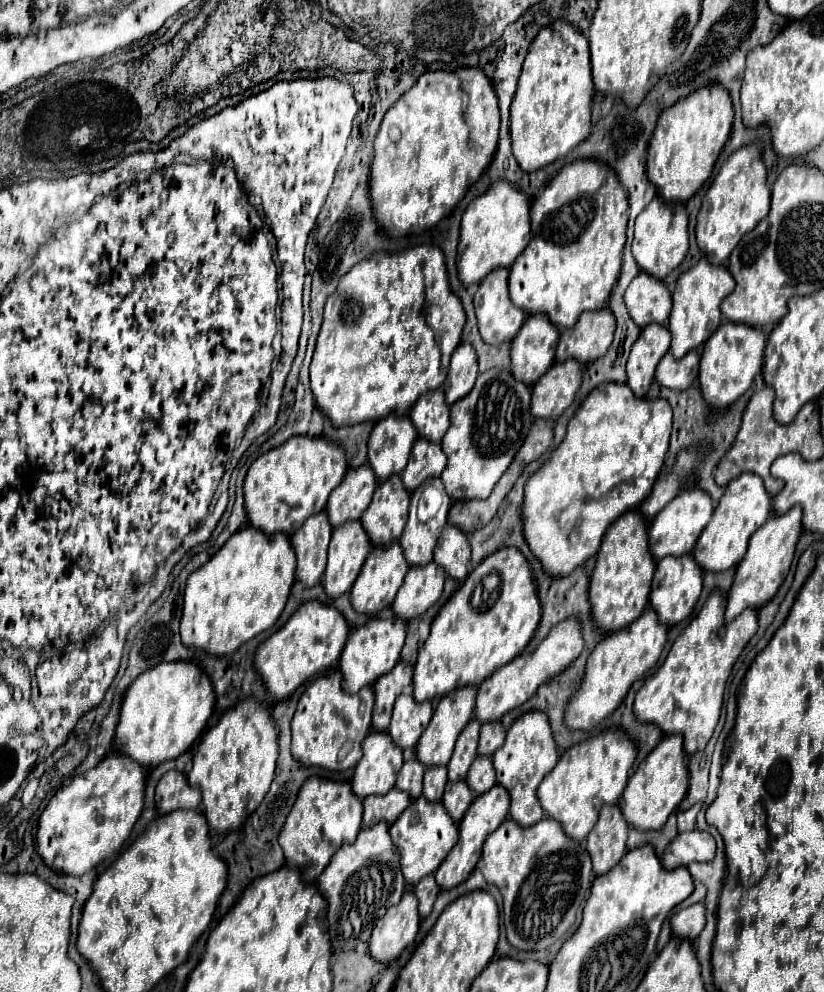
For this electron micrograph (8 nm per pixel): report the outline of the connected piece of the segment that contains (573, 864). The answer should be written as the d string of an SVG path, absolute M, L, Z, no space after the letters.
M543 818L541 822L523 828L513 820L505 820L483 844L483 876L489 884L497 886L503 896L503 922L507 932L507 942L519 950L545 950L555 940L563 938L573 926L581 902L587 898L593 872L591 858L583 842L575 842L565 836L561 824L553 818Z

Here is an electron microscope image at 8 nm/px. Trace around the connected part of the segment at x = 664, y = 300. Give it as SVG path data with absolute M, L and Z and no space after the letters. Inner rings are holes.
M641 272L627 288L625 304L639 328L651 322L665 324L673 306L671 292L665 288L665 284L645 272Z

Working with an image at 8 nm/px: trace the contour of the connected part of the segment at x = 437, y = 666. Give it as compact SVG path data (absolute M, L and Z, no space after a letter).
M501 548L493 552L467 576L463 586L449 598L449 602L441 608L441 612L433 620L431 634L419 648L417 664L413 670L415 700L425 702L441 698L443 694L449 694L459 686L477 686L479 682L483 682L483 678L489 678L495 670L511 662L527 648L539 620L541 620L541 604L537 598L531 568L523 558L523 554L519 554L519 550L515 548Z

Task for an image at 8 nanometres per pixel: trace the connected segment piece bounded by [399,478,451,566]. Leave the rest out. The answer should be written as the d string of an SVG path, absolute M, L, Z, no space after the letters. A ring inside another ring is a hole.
M431 478L431 480L427 480L425 484L423 484L421 488L417 488L417 490L415 490L415 492L411 494L411 506L409 506L409 520L407 520L407 526L405 526L405 530L403 530L403 532L405 532L405 536L403 536L403 538L399 538L399 544L401 544L401 548L403 548L403 554L405 554L405 558L407 558L407 562L409 562L409 566L425 566L427 562L431 562L431 560L433 560L433 558L431 558L431 554L433 554L433 548L435 548L435 544L437 544L437 540L439 540L439 534L441 534L441 530L443 530L443 526L445 526L445 522L447 522L447 512L449 512L449 508L451 508L451 498L447 496L447 492L445 492L445 488L443 488L443 482L441 482L441 478ZM425 484L431 484L431 486L435 486L435 488L437 488L437 490L439 490L439 492L443 494L443 504L441 504L441 508L439 508L439 512L437 512L437 514L435 514L435 516L433 516L433 518L431 518L429 522L421 522L421 520L417 518L417 502L419 502L419 496L421 496L421 492L423 492L423 488L425 488Z

